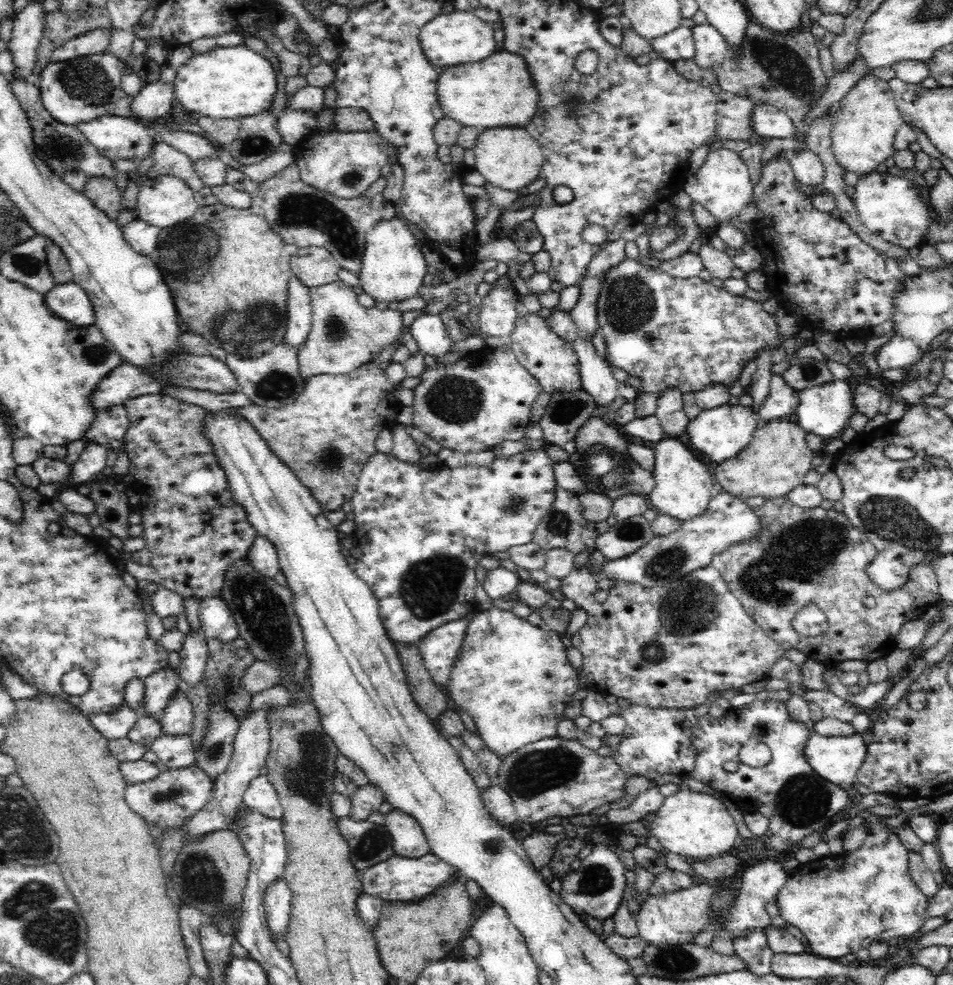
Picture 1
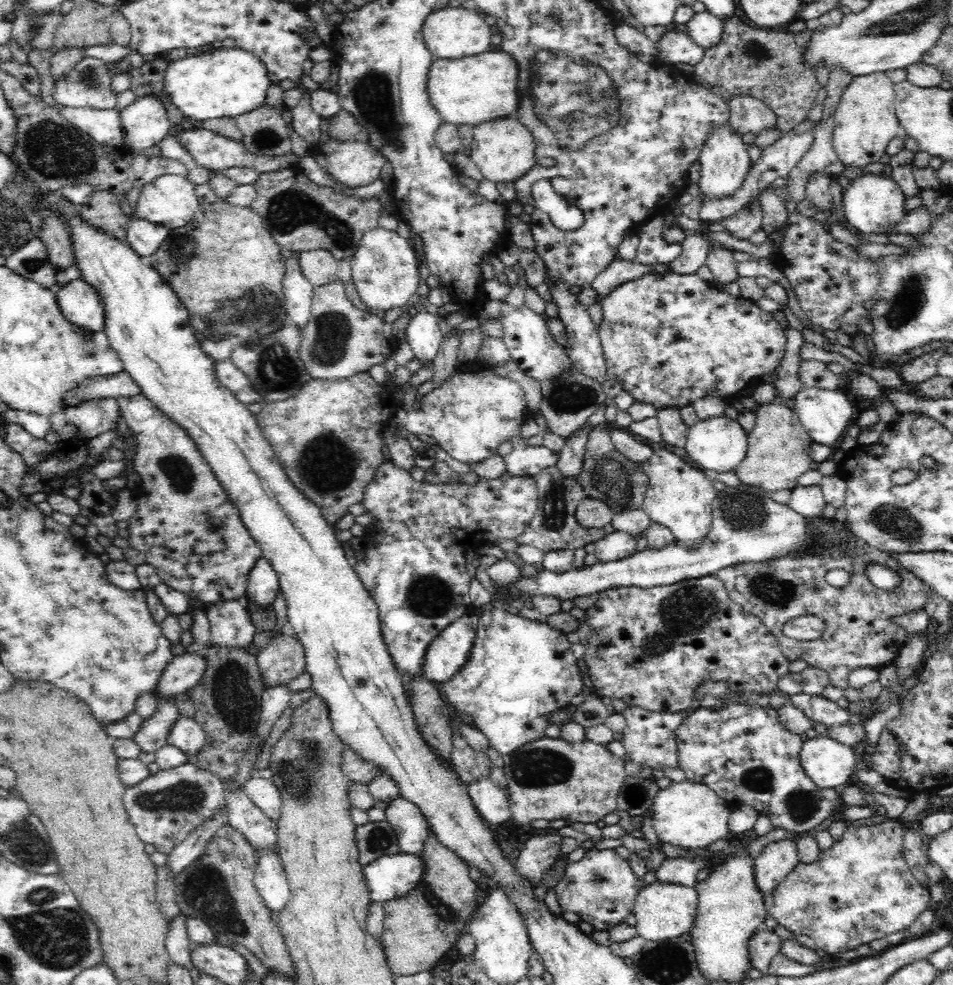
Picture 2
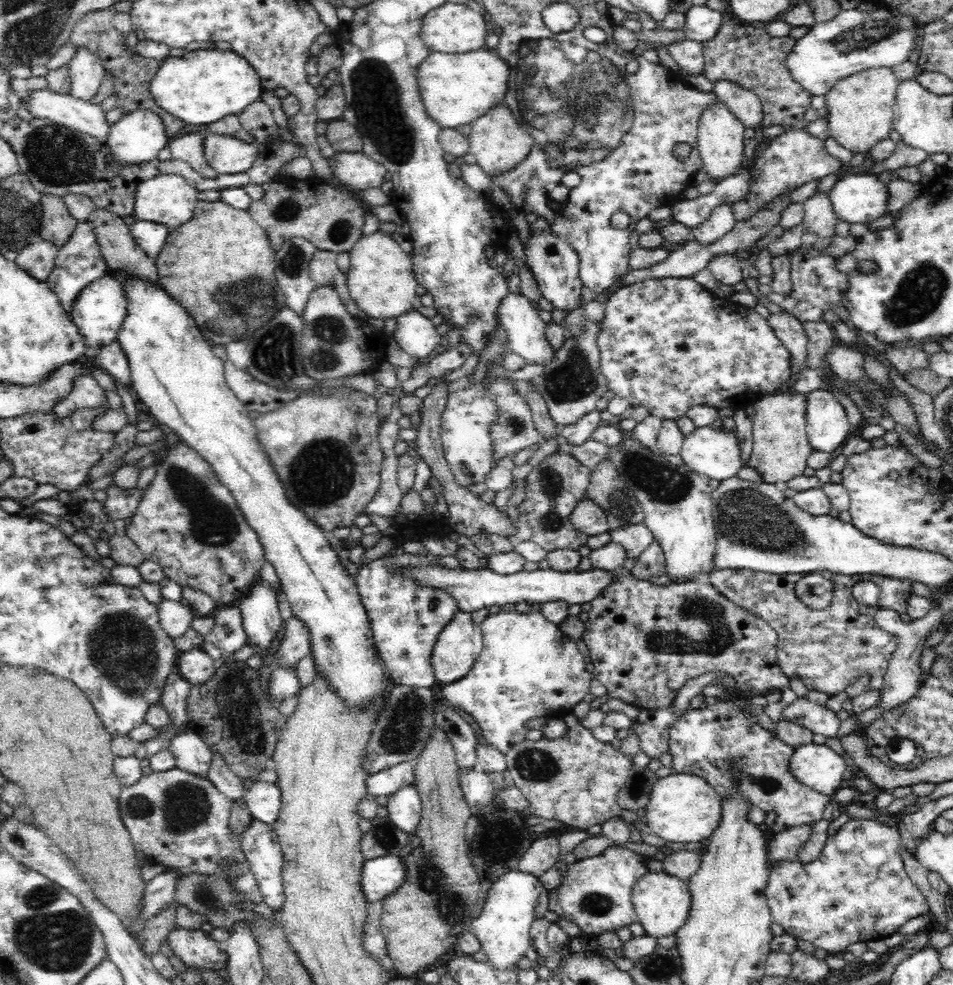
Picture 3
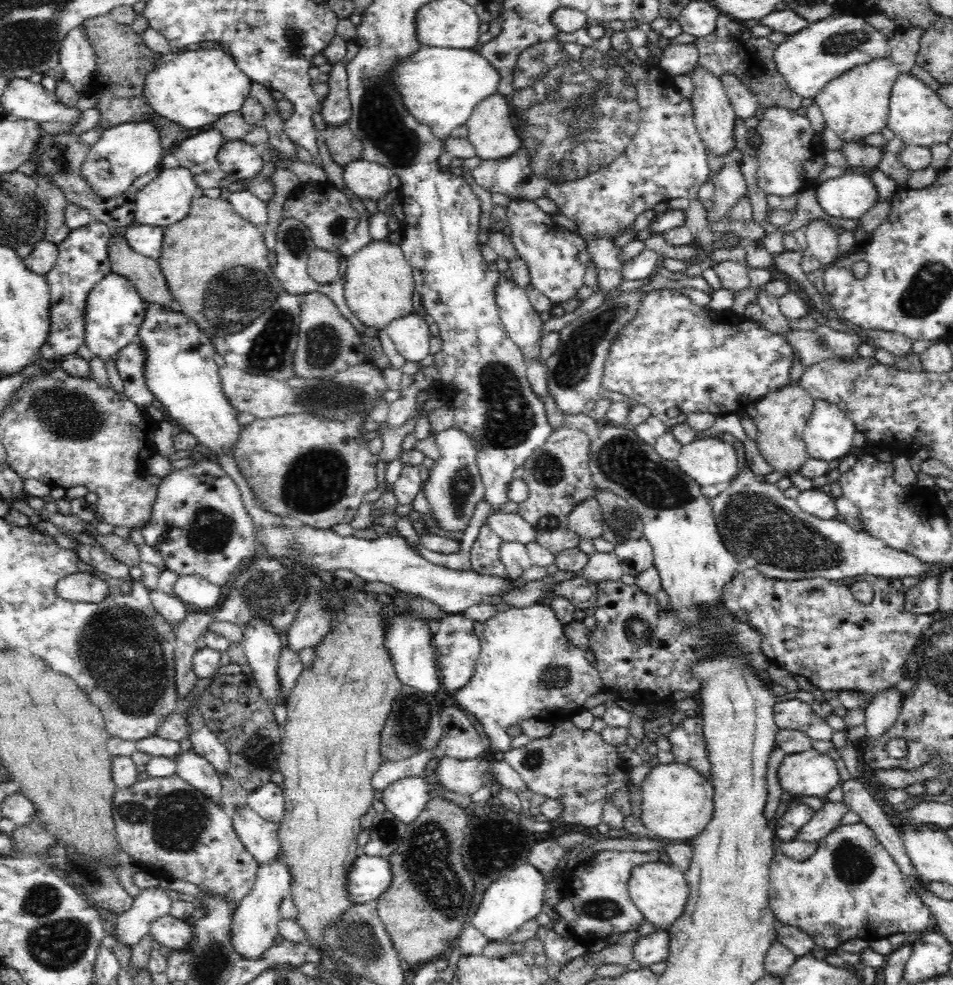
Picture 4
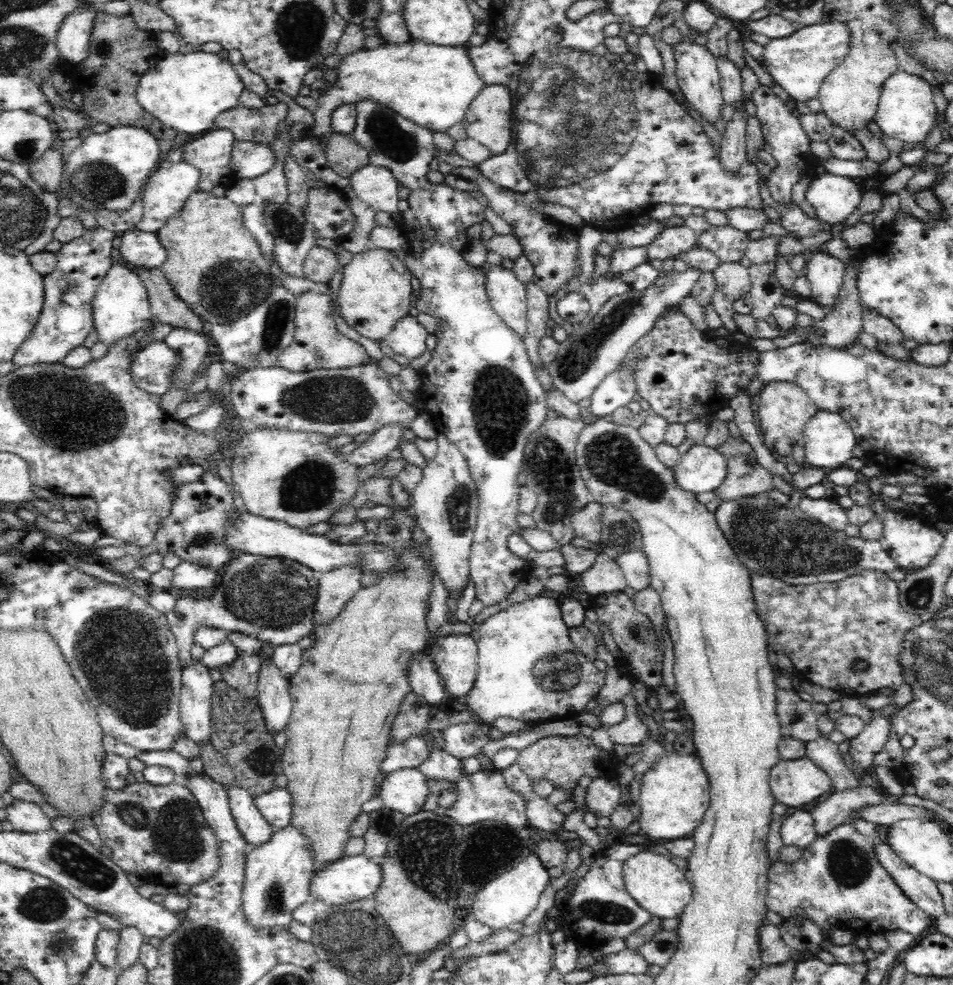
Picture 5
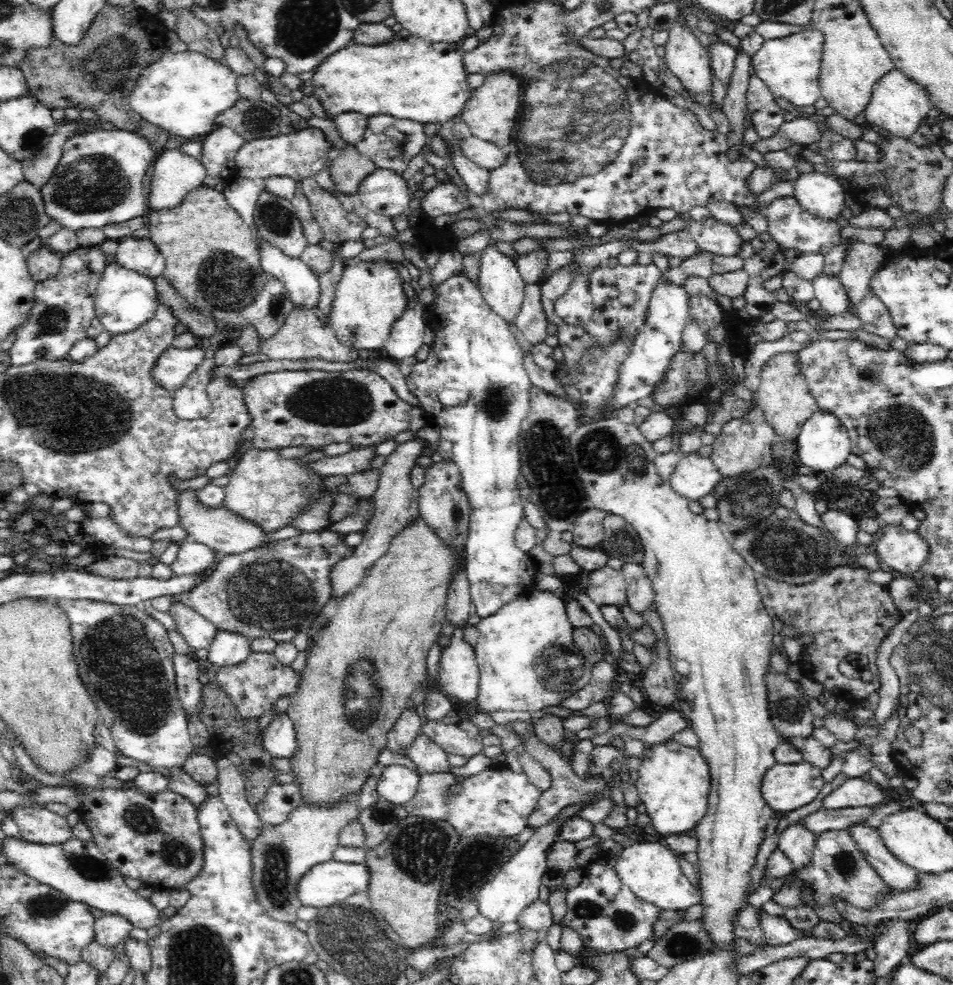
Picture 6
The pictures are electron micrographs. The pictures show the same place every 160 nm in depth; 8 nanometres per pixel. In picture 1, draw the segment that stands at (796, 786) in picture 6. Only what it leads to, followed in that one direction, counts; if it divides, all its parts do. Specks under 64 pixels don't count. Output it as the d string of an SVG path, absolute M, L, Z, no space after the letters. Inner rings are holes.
M812 732L805 746L806 760L818 775L844 789L857 783L858 770L868 754L862 733L821 735Z

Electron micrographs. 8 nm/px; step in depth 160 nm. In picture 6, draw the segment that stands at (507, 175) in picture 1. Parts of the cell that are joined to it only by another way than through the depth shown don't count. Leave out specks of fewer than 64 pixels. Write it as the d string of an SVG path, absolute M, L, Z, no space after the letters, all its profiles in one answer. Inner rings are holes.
M510 70L495 71L486 74L483 84L473 89L470 98L465 102L460 120L470 127L471 133L486 142L493 142L496 146L506 149L515 140L518 118L521 112L521 84L522 78Z

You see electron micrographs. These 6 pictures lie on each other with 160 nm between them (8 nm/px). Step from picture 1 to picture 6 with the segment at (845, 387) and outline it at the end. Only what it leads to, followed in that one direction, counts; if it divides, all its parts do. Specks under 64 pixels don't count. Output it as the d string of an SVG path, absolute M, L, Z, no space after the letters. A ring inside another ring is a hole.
M820 410L806 419L796 443L800 462L818 473L833 471L853 454L847 428L834 414Z

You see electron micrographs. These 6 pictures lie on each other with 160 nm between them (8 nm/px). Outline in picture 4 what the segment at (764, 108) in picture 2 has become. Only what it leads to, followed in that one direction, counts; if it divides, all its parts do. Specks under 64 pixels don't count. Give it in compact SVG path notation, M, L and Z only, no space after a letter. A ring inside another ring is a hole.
M722 74L719 77L722 81L725 93L728 95L730 104L734 107L737 118L746 121L756 115L759 99L752 89L747 87L741 78L733 74Z

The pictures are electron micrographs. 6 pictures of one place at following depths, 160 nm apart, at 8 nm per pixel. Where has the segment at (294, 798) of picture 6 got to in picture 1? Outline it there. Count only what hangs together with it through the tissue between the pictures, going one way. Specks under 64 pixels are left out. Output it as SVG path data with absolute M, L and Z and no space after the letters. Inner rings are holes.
M258 775L249 782L244 791L243 806L270 818L281 819L284 815L284 808L267 775Z

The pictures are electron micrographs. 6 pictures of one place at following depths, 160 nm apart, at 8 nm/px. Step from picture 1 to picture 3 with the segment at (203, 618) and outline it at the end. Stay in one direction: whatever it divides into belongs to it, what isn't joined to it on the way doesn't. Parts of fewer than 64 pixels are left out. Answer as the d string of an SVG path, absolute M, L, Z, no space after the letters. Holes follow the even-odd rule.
M230 606L218 610L213 616L213 625L206 638L228 655L246 646L246 631L244 630L240 607Z

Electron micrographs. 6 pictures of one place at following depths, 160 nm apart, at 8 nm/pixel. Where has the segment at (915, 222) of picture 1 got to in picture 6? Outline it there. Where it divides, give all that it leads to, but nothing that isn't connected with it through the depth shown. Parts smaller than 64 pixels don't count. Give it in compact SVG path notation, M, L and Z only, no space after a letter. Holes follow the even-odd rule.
M812 171L796 178L793 195L803 209L818 218L836 220L846 206L845 193L836 177Z

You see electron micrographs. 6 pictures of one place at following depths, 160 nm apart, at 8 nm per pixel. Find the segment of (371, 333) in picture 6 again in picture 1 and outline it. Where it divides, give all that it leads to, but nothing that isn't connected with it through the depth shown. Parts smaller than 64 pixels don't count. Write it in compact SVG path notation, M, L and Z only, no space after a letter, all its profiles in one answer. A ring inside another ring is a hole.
M398 215L390 220L382 219L377 222L365 236L365 250L362 256L362 268L358 270L359 283L364 292L369 294L376 301L392 302L394 300L400 303L417 295L417 290L422 286L422 278L426 276L428 268L427 262L422 253L422 245L414 234L410 231L406 219L402 219Z

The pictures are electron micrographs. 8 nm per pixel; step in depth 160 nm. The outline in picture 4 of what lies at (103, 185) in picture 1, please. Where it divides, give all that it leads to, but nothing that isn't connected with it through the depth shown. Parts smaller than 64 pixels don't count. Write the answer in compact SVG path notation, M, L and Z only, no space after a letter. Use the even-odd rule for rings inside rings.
M112 229L108 241L112 273L120 274L132 282L146 303L154 302L164 309L171 309L172 297L159 261L134 252L124 236Z

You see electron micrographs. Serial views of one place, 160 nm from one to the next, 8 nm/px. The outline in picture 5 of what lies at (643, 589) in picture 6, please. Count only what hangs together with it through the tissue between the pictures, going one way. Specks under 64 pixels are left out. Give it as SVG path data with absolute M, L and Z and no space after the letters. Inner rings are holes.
M642 549L623 552L615 559L625 574L628 586L639 591L651 584L650 563Z

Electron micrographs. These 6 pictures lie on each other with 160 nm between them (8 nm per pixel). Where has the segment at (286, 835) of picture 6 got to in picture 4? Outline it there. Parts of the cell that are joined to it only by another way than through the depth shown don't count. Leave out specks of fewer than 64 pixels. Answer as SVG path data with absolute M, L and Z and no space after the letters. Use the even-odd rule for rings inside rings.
M281 851L278 852L279 856L275 857L270 863L266 865L260 865L257 871L256 883L252 886L252 890L238 902L238 906L234 909L230 930L230 945L234 948L234 951L248 960L258 960L262 957L266 950L269 950L278 938L278 926L277 922L282 919L279 915L279 904L282 899L291 898L290 894L290 871L286 867L286 861L284 861L284 854Z

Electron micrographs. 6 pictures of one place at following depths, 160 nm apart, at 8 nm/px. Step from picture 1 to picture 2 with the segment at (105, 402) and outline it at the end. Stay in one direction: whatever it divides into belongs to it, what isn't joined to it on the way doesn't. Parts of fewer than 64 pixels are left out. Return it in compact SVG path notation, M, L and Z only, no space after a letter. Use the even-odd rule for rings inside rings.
M126 371L104 377L83 379L81 384L66 396L66 406L78 406L85 401L99 399L137 396L141 394L138 384L132 380Z

